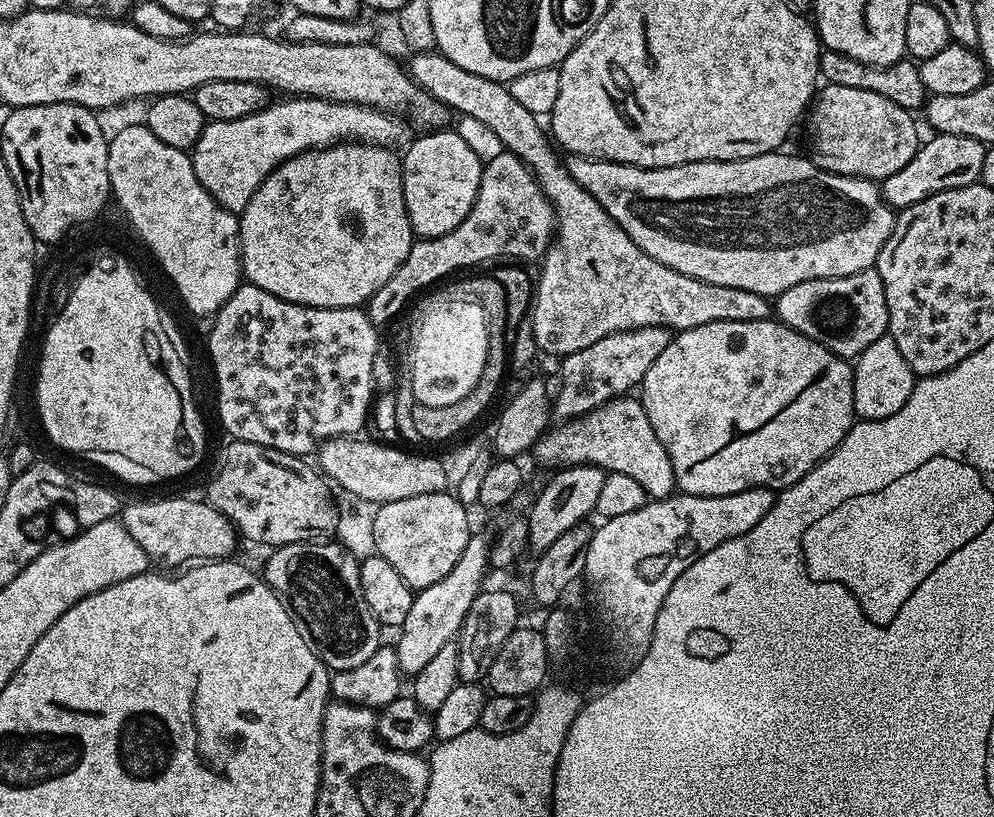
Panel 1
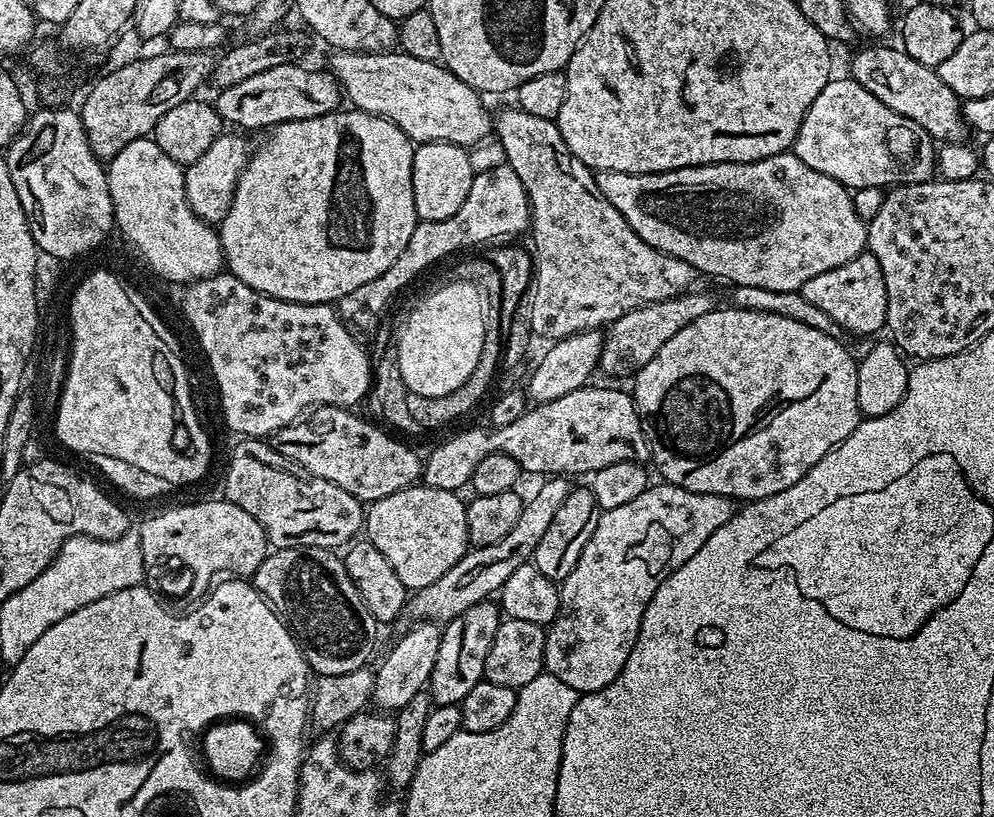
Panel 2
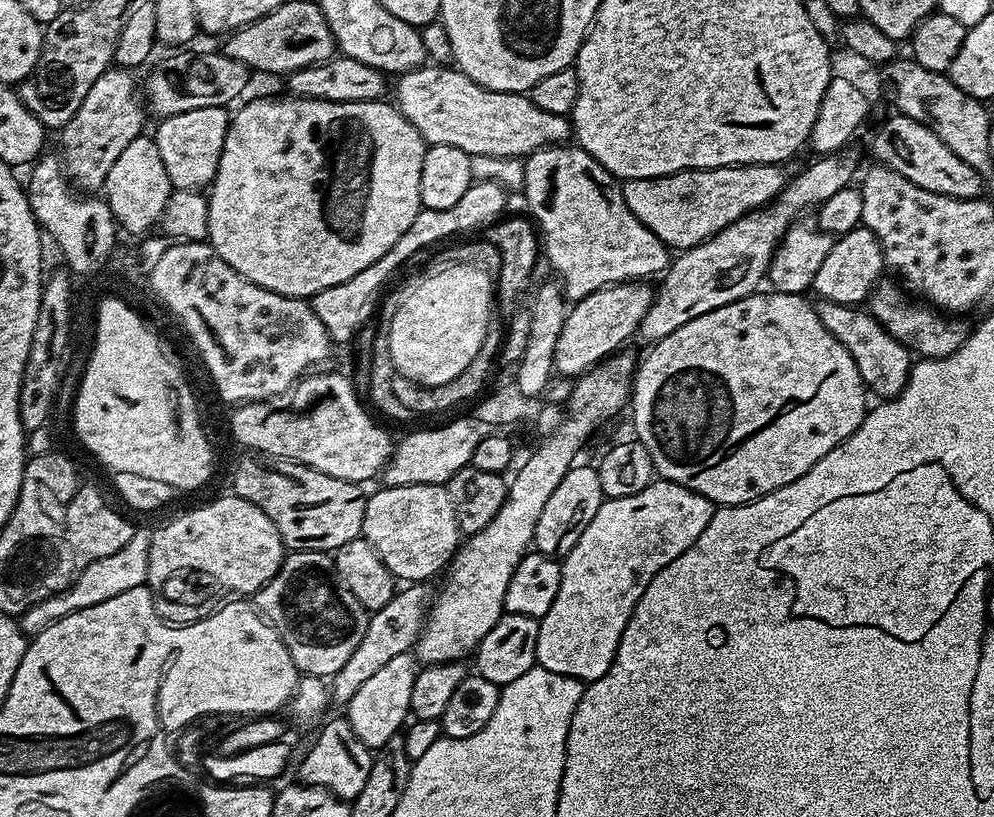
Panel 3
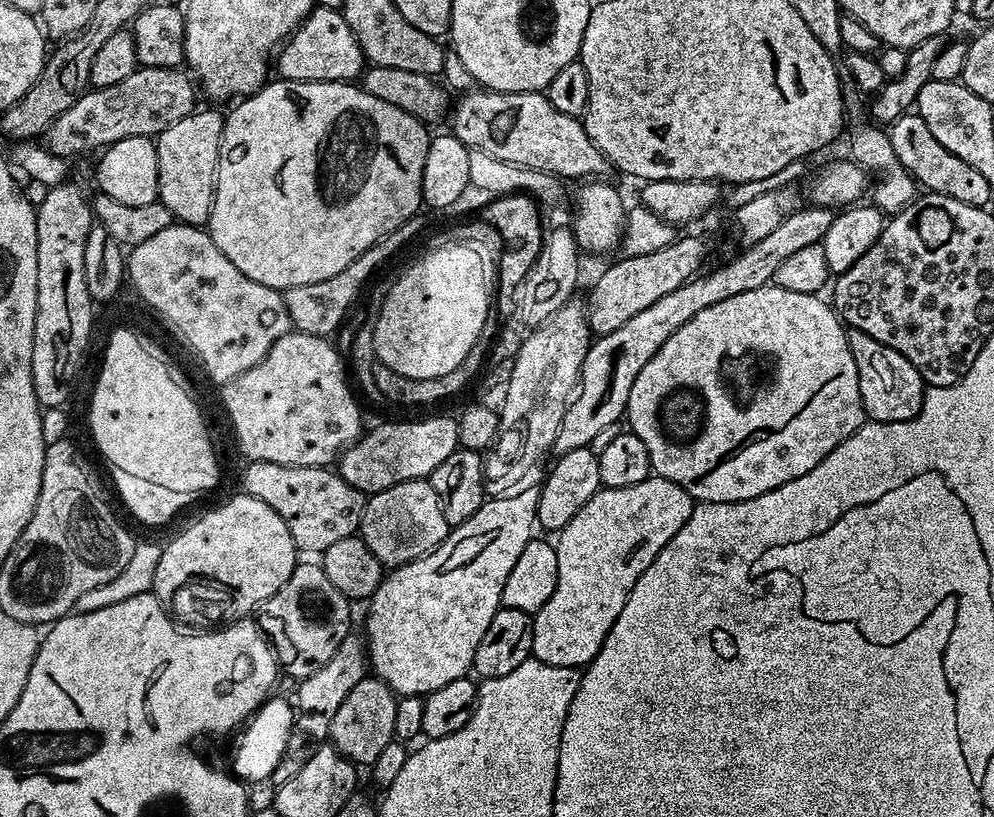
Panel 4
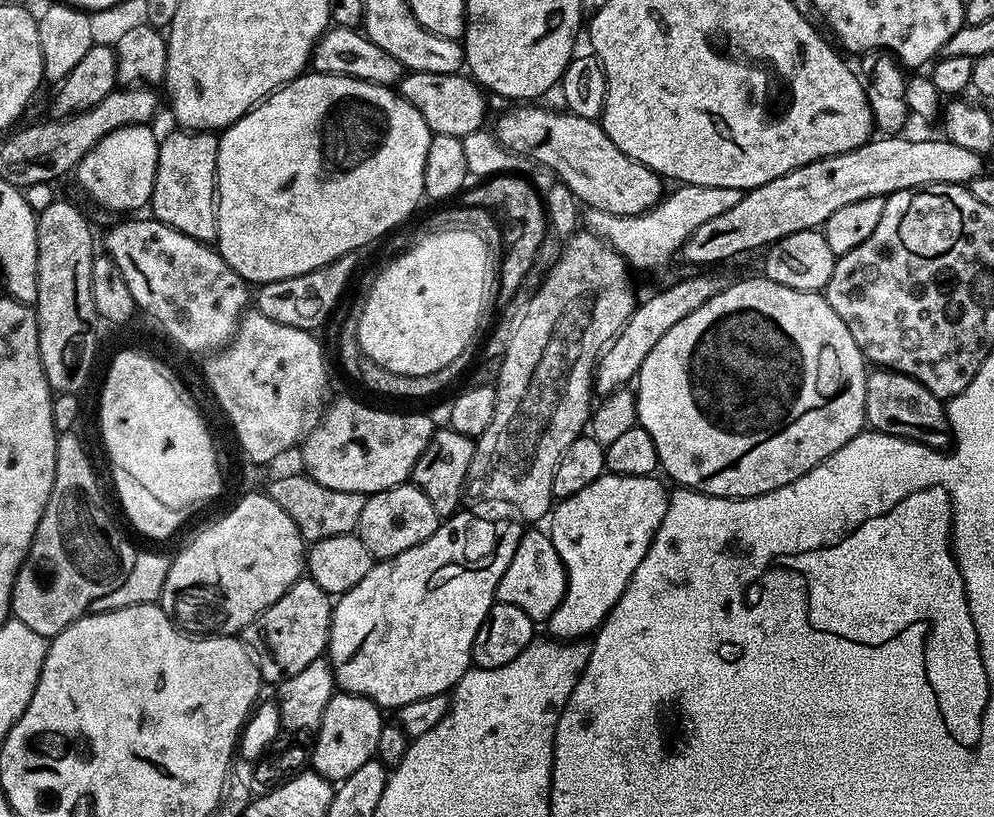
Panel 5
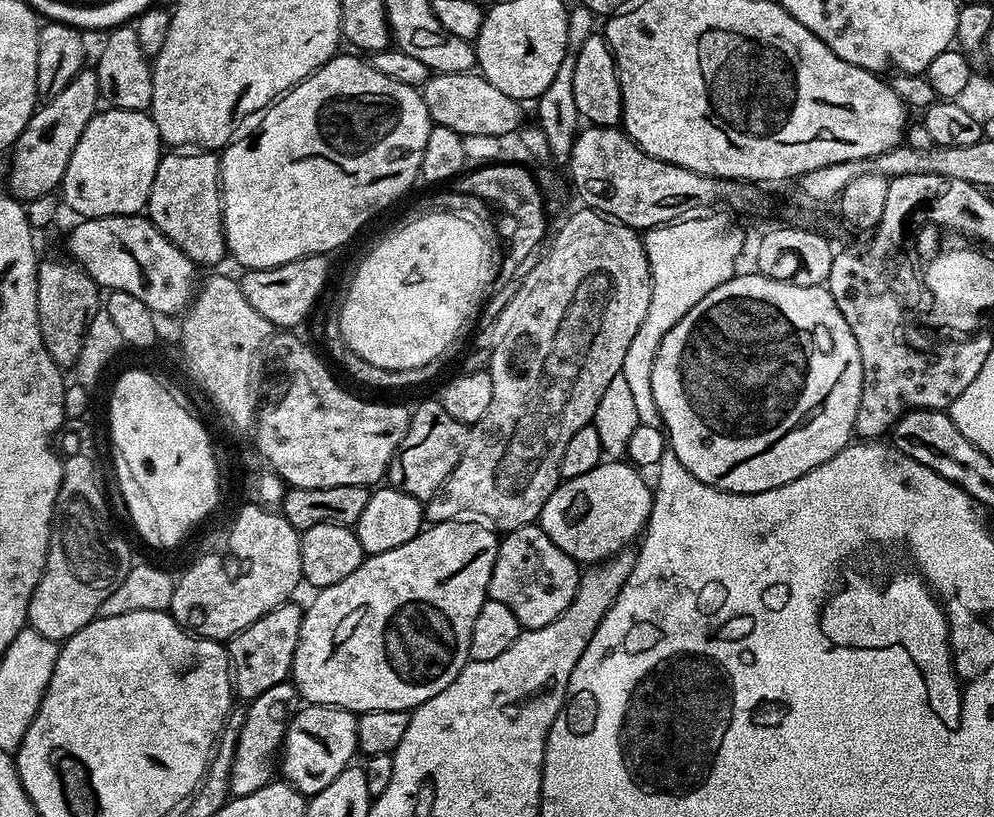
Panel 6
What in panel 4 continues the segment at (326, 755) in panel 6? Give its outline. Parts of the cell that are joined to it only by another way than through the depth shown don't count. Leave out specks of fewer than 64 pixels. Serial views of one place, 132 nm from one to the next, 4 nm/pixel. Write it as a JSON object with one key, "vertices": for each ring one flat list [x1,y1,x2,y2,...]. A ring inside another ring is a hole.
{"vertices":[[365,678,346,694,334,722,330,722,328,735,332,747,337,748,347,760,357,766,375,764,378,754,394,740,394,710,398,697,386,682,375,678]]}

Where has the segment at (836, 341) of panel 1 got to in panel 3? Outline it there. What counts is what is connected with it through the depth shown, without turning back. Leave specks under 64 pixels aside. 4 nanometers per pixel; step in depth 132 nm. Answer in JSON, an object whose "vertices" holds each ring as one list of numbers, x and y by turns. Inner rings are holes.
{"vertices":[[863,226,850,230,845,236,837,236,832,241,830,254,818,266,818,274,814,274,811,286,813,293,822,300,829,300,835,304,850,304,860,306,872,294,885,271,884,252,874,233]]}

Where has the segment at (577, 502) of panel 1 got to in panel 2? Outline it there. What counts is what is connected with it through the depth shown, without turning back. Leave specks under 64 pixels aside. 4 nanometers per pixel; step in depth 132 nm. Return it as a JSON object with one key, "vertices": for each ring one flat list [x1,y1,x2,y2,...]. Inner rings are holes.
{"vertices":[[567,479,545,480,548,481,532,497,529,495,525,499,522,514,518,514,518,526,514,526,514,530,510,530,510,534,506,534,502,542,494,542,490,546,472,548,465,552,457,564,450,566,450,570,446,570,446,574,438,578,438,582,419,589,411,597,410,612,412,608,416,618,424,622,447,622,458,618,462,610,470,610,470,606,495,597,506,578,510,578,510,574,514,574,518,566,531,561,538,542,542,542,542,534,546,534,550,521,554,519,554,514,558,514,559,507,562,506,562,502,566,502,570,491,570,484,564,481]]}

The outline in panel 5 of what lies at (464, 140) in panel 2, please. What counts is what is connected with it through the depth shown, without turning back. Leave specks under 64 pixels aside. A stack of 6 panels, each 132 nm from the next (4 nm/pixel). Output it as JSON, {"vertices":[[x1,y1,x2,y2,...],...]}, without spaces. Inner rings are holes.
{"vertices":[[512,106,501,111,497,115,501,116,496,120,496,128,494,127,496,140,514,154,529,156,537,165,545,164,553,172,553,177,564,183,581,205,606,210,610,214,637,216,653,208,665,195,666,184,662,177,642,166,642,162,631,160,626,154,622,154,622,150,614,146,614,142,604,133,604,128,597,121,574,116,567,110,551,112,548,108,532,107,536,106]]}

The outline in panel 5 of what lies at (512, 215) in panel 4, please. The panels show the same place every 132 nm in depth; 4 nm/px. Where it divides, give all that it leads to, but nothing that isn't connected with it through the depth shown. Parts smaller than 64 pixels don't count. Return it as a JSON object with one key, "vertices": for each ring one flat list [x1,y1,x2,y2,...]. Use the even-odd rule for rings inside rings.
{"vertices":[[520,174,490,176,465,187,462,192,463,207,468,208,501,208,514,223,520,227,516,241,508,248,504,261,500,264,500,285,496,288,496,300,500,304,508,304,516,296,516,291,524,284,528,271,536,264,536,255,544,244,544,232,549,231,548,217,545,215,545,201,541,193,532,189,532,184]]}

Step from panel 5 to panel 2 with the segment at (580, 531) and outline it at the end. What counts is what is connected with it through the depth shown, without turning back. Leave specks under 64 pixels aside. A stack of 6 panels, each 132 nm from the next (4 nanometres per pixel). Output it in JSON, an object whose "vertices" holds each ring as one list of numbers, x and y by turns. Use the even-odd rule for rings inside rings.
{"vertices":[[667,482,659,483,653,483,642,494,638,494,638,498,625,502,623,506,614,506,614,510,601,511,598,526,594,526,594,534,590,534,590,542,586,542,586,550,582,550,582,558,578,558,578,566,574,566,574,570,570,570,568,577,559,585,560,612,554,623,547,625,546,628,544,667,554,678,562,678,562,682,566,682,566,686,573,688,577,694,597,692,608,688,610,682,614,682,614,678,618,678,618,674,622,670,622,666,626,666,626,658,630,658,630,650,638,638,638,630,644,621,646,606,650,602,650,598,654,598,654,594,660,589,660,583,670,574,674,574,674,570,678,570,678,566,682,566,690,558,694,558,694,554,698,554,698,550,702,550,702,542,706,542,706,538,710,538,710,534,714,534,714,530,718,530,718,526,726,526,726,522,730,522,732,517,734,504,726,496,698,494]]}

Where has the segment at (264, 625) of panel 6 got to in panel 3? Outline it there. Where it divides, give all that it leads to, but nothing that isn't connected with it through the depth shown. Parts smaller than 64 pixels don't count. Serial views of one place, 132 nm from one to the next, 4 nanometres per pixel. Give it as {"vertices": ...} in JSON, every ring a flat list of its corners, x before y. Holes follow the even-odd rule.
{"vertices":[[288,552,284,557,282,566,270,582,266,582,254,593,254,607,265,620,268,621,280,640,286,646,290,658,294,662,297,673,306,676,319,676,331,678,346,666,350,654,362,642,362,634,366,634,369,612,364,609,346,590,346,586,336,573,336,561,326,552]]}

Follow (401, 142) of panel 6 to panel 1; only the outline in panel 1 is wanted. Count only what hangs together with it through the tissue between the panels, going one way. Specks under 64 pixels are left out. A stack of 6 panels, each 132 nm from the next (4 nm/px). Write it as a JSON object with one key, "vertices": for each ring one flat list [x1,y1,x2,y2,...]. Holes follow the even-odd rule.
{"vertices":[[341,142,282,162,264,179,239,218,243,279,278,298,311,308,367,305,386,278,402,266,414,243,402,190,402,160,381,144]]}

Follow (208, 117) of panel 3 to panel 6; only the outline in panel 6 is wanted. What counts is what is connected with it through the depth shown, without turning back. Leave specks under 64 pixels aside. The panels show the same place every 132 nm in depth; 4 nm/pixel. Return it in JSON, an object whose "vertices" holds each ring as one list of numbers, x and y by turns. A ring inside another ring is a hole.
{"vertices":[[212,150,165,151,150,186,146,215,197,266,218,263,228,252,224,240,224,205,220,199,220,156]]}

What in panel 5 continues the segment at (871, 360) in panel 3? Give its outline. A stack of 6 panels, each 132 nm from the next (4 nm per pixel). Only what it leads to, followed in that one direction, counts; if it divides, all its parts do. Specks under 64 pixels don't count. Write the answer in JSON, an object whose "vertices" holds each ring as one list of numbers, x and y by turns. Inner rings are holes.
{"vertices":[[873,367,866,382,864,419,873,432,885,432,898,438,913,440,928,448,944,450,953,443,945,401,939,400,922,382,891,368]]}

